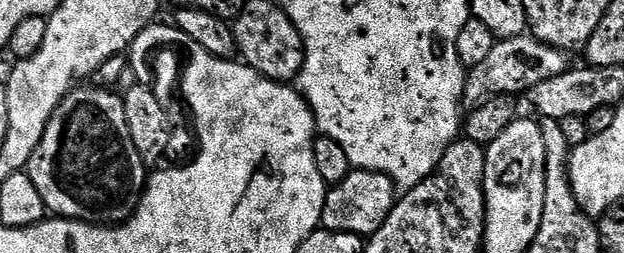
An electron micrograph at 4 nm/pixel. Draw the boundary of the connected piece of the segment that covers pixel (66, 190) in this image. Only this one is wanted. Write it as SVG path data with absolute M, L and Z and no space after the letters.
M84 87L67 93L48 120L42 143L34 147L26 172L34 179L34 187L38 187L38 195L42 195L42 203L49 214L69 221L89 221L91 225L119 225L135 213L150 173L144 170L146 162L138 155L134 139L130 139L123 96L108 87L80 88Z

